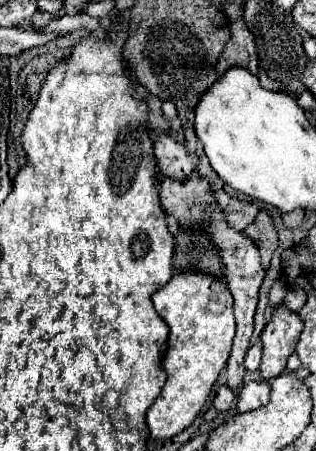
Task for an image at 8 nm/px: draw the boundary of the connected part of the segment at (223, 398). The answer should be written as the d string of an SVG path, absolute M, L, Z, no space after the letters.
M220 385L218 391L216 391L216 397L214 397L214 403L212 405L218 411L228 411L232 407L232 403L234 403L234 393L226 385Z

